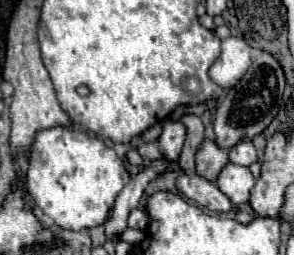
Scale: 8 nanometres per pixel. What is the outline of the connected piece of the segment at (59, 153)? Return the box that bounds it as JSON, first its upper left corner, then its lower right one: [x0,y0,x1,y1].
[26,128,130,230]

